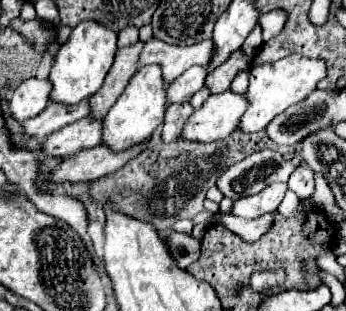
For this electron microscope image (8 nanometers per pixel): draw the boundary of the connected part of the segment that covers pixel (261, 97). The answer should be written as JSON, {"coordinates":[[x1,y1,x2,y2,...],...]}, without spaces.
{"coordinates":[[290,54,274,64,262,64,250,68,250,86,248,86,248,100,250,106,246,114,240,120,240,126,244,132,258,132,268,126,268,122,282,114,286,108,302,102,326,76,326,62,322,58,306,58,302,54]]}

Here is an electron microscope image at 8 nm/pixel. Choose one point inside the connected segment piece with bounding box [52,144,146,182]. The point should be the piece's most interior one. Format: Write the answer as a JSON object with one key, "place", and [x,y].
{"place":[92,164]}

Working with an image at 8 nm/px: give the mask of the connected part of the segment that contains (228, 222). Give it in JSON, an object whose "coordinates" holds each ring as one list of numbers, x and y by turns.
{"coordinates":[[222,214,218,218,220,224,228,226,232,232,236,232,238,236,246,238,246,240,258,240,272,224,272,214,268,216,260,216,258,220,244,220,244,218,238,218,236,214]]}

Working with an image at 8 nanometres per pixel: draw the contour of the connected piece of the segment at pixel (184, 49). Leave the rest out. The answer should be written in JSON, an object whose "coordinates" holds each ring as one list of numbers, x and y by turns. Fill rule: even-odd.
{"coordinates":[[150,38,140,54,140,66,160,64,164,80,170,84,194,64,208,68,210,54,214,54,214,40,204,40,192,46,170,46,158,38]]}

